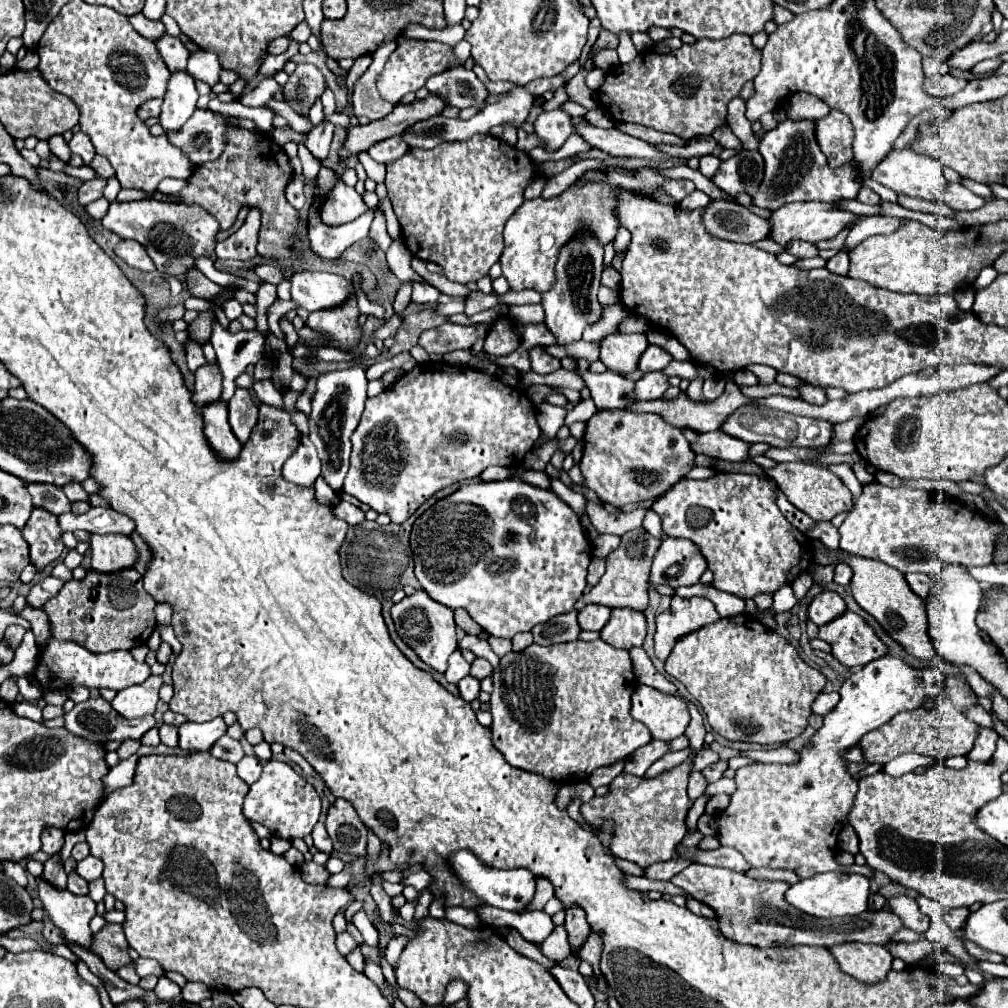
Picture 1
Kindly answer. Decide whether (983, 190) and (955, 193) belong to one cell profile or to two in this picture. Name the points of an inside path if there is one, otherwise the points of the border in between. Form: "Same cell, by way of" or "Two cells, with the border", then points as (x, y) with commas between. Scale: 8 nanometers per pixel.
Two cells, with the border (960, 183), (971, 190), (971, 192), (977, 194), (977, 196), (987, 200)

